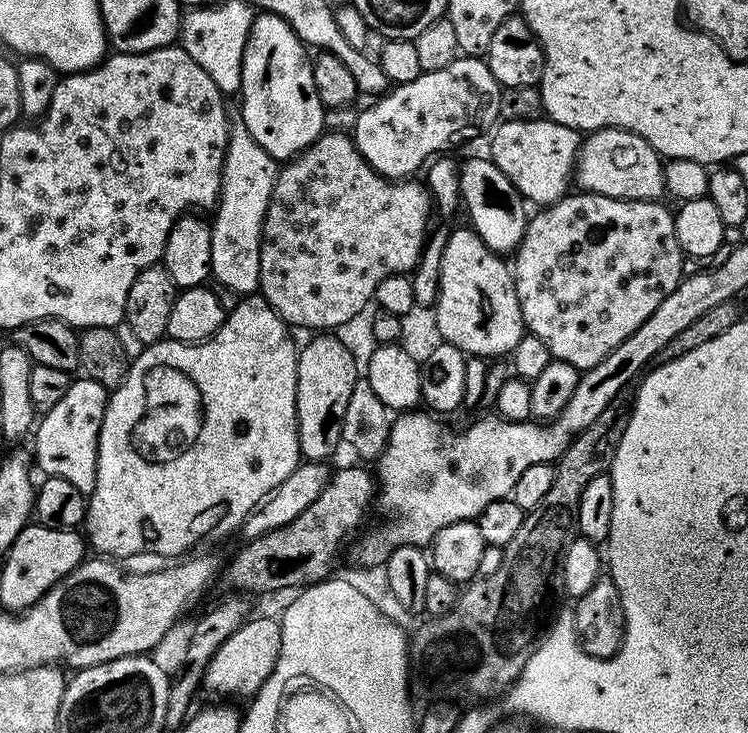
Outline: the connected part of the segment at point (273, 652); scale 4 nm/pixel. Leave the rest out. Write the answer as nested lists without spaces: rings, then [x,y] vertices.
[[[268,616],[249,618],[237,632],[230,634],[222,646],[210,658],[204,671],[203,691],[213,692],[216,698],[232,698],[228,696],[245,696],[251,698],[270,678],[276,665],[274,657],[280,653],[280,622]]]

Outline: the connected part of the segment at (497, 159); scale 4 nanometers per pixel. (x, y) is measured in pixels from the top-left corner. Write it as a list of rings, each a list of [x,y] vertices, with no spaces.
[[[547,118],[534,122],[506,120],[495,125],[491,136],[491,160],[498,170],[502,170],[502,174],[506,174],[506,178],[510,178],[525,201],[532,203],[533,200],[536,206],[547,206],[569,195],[576,156],[580,153],[582,143],[581,133],[575,128],[562,126]]]

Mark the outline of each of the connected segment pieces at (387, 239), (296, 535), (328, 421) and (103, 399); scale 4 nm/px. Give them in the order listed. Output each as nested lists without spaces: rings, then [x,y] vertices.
[[[331,130],[325,131],[321,136],[311,144],[304,152],[298,156],[292,157],[277,171],[276,181],[274,182],[274,190],[270,194],[270,202],[268,203],[268,209],[266,210],[266,218],[264,219],[264,225],[262,226],[262,238],[260,239],[260,287],[258,289],[259,295],[262,297],[265,304],[269,304],[270,307],[277,312],[278,315],[284,319],[285,324],[296,328],[316,328],[312,330],[340,330],[343,324],[348,324],[360,311],[363,310],[367,304],[375,297],[378,290],[378,282],[382,282],[382,278],[390,278],[391,276],[403,276],[411,273],[417,262],[420,260],[420,255],[424,249],[424,241],[429,235],[428,232],[428,215],[433,215],[434,201],[425,185],[423,183],[415,184],[417,181],[412,178],[405,178],[403,180],[389,180],[386,176],[379,176],[370,165],[366,162],[366,158],[362,158],[362,154],[356,148],[356,141],[352,139],[351,135],[345,134],[344,136],[340,132],[331,132]]]
[[[340,468],[331,473],[328,477],[328,485],[326,490],[322,490],[322,494],[318,494],[318,498],[314,498],[314,502],[310,502],[310,506],[306,506],[306,510],[302,510],[302,514],[298,514],[298,518],[294,518],[294,522],[286,522],[286,526],[278,526],[278,530],[270,530],[266,534],[262,534],[258,538],[241,543],[241,548],[233,554],[228,560],[228,565],[223,565],[222,580],[224,576],[224,584],[236,594],[253,594],[252,592],[284,592],[287,588],[296,588],[295,590],[303,589],[310,584],[319,584],[322,580],[327,580],[333,575],[332,567],[336,564],[336,555],[344,548],[344,543],[348,539],[351,541],[353,537],[361,531],[360,523],[364,520],[364,515],[368,512],[368,507],[374,504],[374,476],[367,472],[364,468]]]
[[[316,334],[308,345],[299,349],[296,358],[296,424],[301,457],[308,462],[328,462],[342,444],[340,419],[346,414],[350,393],[358,379],[356,356],[339,340],[336,334]]]
[[[76,378],[73,379],[70,390],[66,390],[65,396],[49,412],[39,417],[34,428],[34,464],[37,469],[41,468],[44,476],[66,478],[66,482],[78,486],[80,492],[91,494],[96,485],[98,442],[109,395],[109,389],[103,388],[98,382]]]

